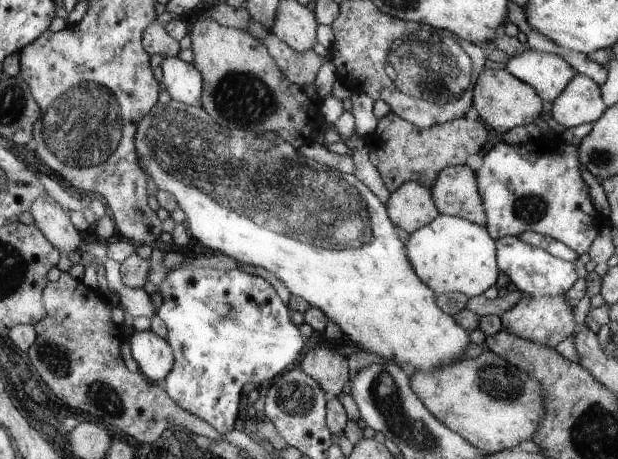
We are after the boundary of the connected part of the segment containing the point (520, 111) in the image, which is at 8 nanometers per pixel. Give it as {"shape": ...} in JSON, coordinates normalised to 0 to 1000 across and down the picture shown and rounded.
{"shape":[[[819,148],[780,155],[767,196],[769,253],[777,253],[786,272],[807,298],[835,275],[856,275],[874,255],[879,216],[858,183],[848,181]]]}

